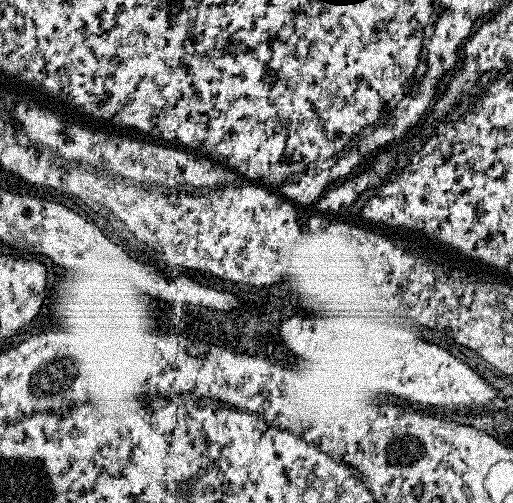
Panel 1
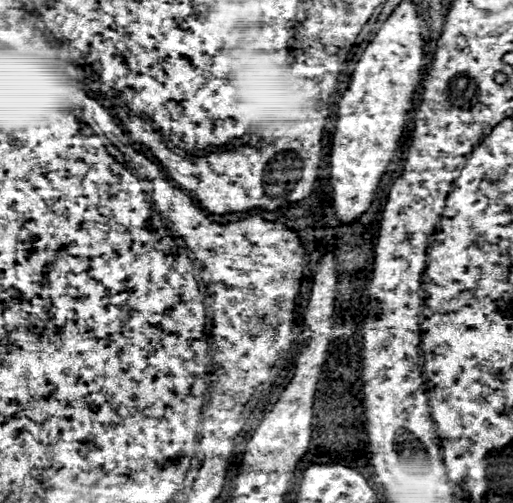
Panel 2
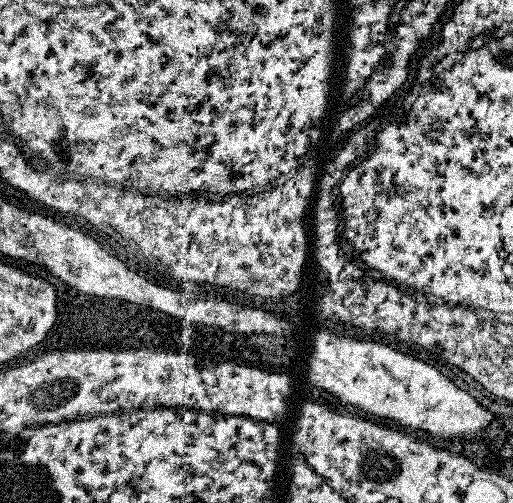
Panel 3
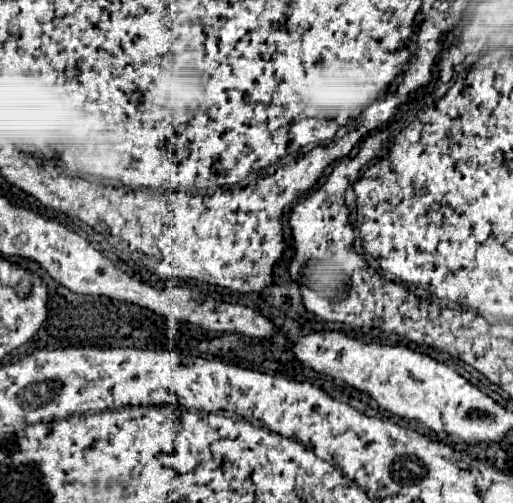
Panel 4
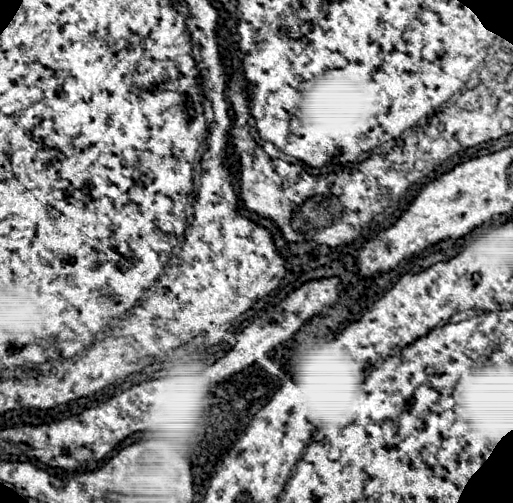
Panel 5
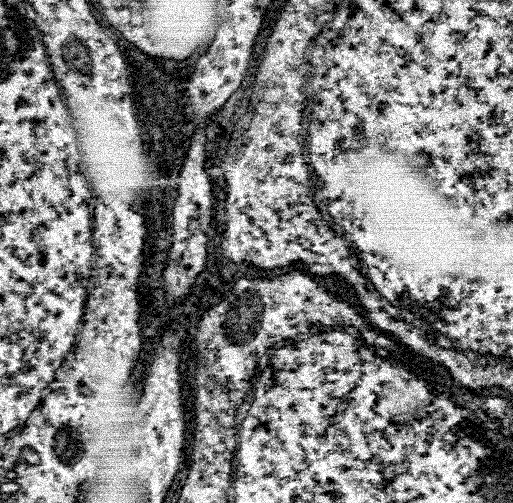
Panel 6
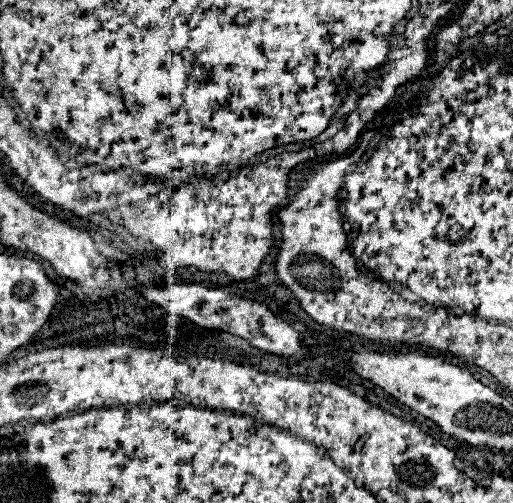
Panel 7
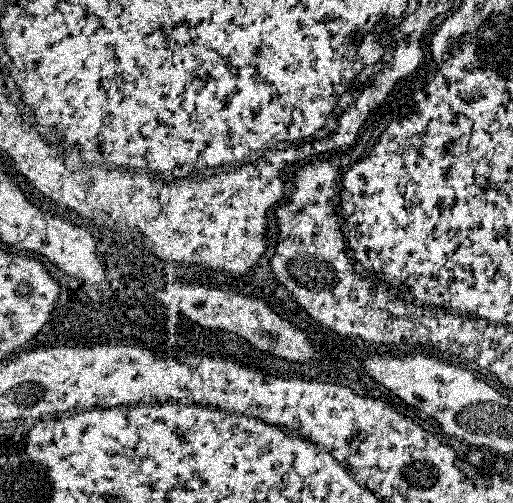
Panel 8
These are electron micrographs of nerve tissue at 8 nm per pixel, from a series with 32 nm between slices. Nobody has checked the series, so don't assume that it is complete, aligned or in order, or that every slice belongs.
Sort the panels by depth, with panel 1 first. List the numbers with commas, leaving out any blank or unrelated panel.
1, 2, 3, 4, 5, 6, 7, 8

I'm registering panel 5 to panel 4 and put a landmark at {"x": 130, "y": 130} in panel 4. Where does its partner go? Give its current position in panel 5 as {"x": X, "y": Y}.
{"x": 84, "y": 282}

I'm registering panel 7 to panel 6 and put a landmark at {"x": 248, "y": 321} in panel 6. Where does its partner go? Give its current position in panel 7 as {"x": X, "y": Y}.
{"x": 324, "y": 272}

